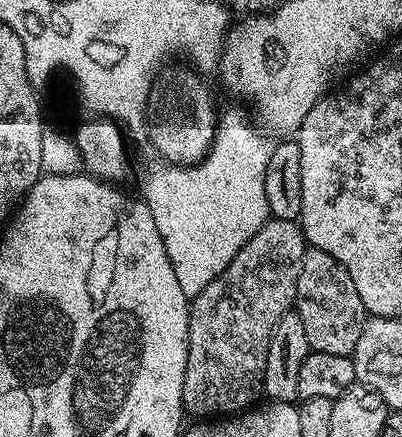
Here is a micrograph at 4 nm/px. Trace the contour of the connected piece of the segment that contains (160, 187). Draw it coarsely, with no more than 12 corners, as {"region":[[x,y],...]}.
{"region":[[241,110],[142,200],[188,299],[269,220],[273,141]]}

